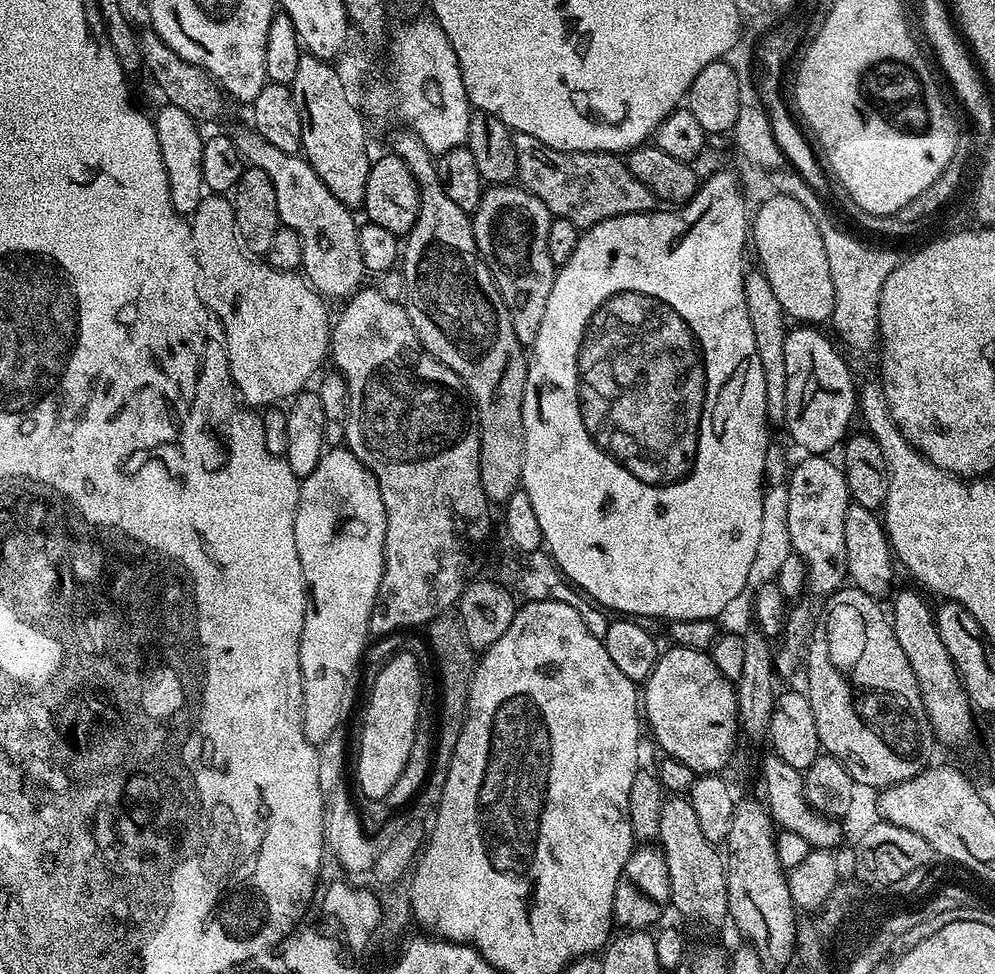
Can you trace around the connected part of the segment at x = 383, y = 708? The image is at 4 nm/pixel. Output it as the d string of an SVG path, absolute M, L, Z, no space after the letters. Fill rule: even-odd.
M400 652L397 656L392 656L380 668L380 673L372 680L372 689L368 692L368 701L364 704L364 721L360 724L360 749L356 752L356 784L360 787L360 792L368 800L383 801L386 794L390 794L390 786L394 786L394 782L398 778L398 774L402 774L402 766L406 766L406 758L410 758L410 746L414 746L416 741L416 729L420 727L422 713L420 713L420 699L424 696L424 676L420 673L420 664L408 652Z

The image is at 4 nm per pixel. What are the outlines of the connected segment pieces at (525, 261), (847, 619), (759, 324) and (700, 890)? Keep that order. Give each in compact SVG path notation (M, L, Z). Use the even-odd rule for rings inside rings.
M497 184L485 187L470 219L476 249L496 279L496 289L510 314L514 334L520 344L531 346L538 338L538 326L542 326L546 302L558 271L558 265L551 260L547 250L547 231L553 215L527 188Z
M845 586L839 588L838 591L827 597L824 608L824 629L819 629L818 634L813 635L806 649L806 668L808 664L808 685L806 691L810 698L810 707L814 709L814 723L818 725L818 738L820 739L820 747L829 756L840 760L846 766L846 770L852 775L857 785L868 788L876 788L875 790L883 790L893 788L895 784L904 784L908 780L915 780L925 768L933 763L932 755L938 749L938 741L936 739L936 731L930 718L926 706L922 702L922 690L918 684L918 678L914 674L914 670L910 666L910 658L906 658L906 650L902 650L898 638L892 629L892 621L889 613L886 611L877 597L866 594L861 588L855 586Z
M758 270L749 271L744 277L744 293L749 311L750 326L753 327L755 346L761 359L763 377L766 381L766 412L769 425L784 424L786 412L786 358L785 338L788 333L788 319L784 315L774 290L764 274Z
M672 794L665 799L658 844L666 858L670 874L671 907L677 908L686 919L693 920L696 924L705 924L708 928L716 928L723 920L727 921L729 914L726 860L721 849L707 841L702 834L694 806L687 795Z

